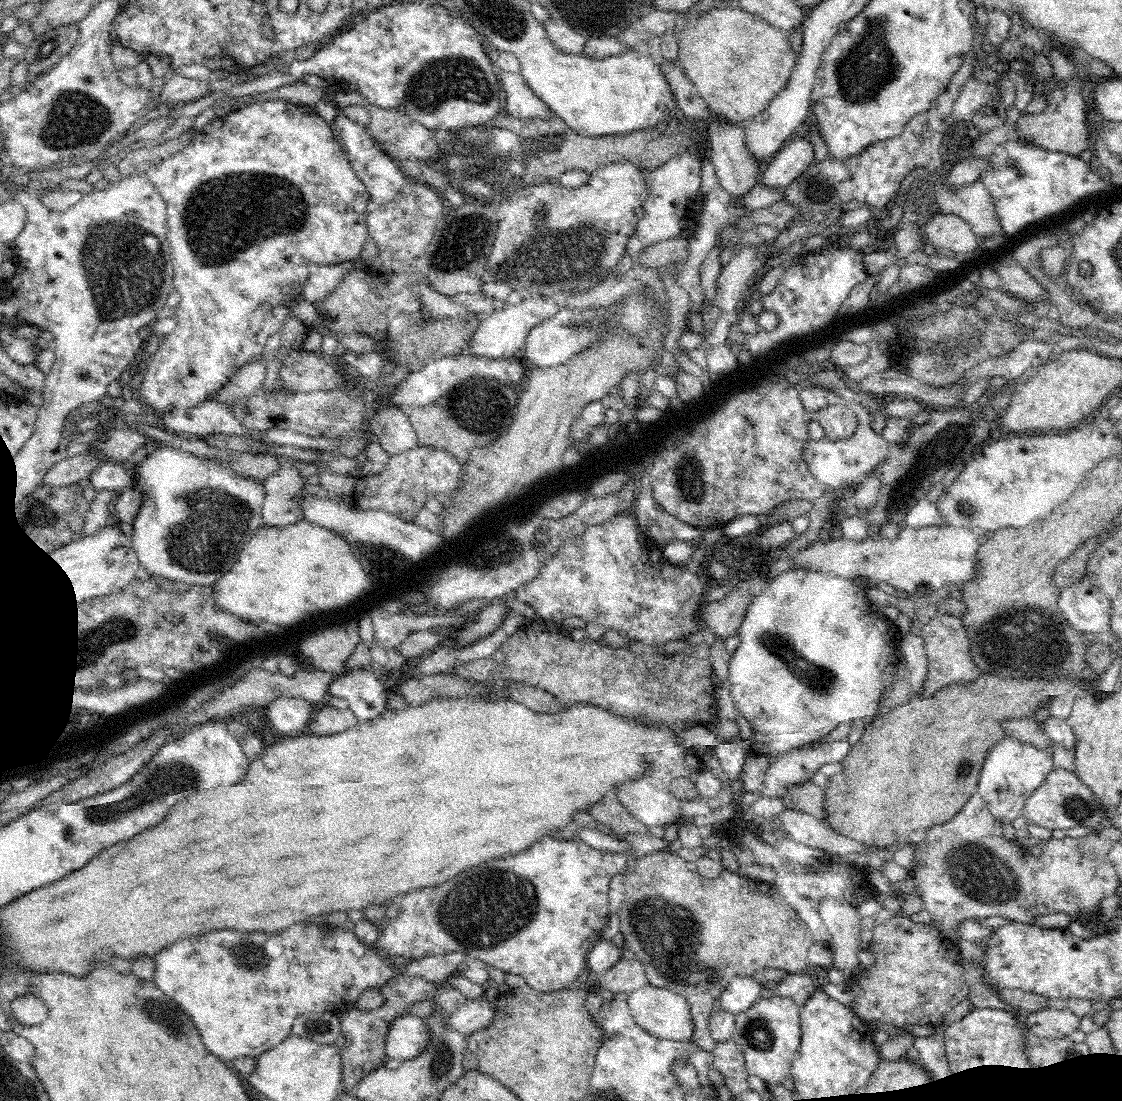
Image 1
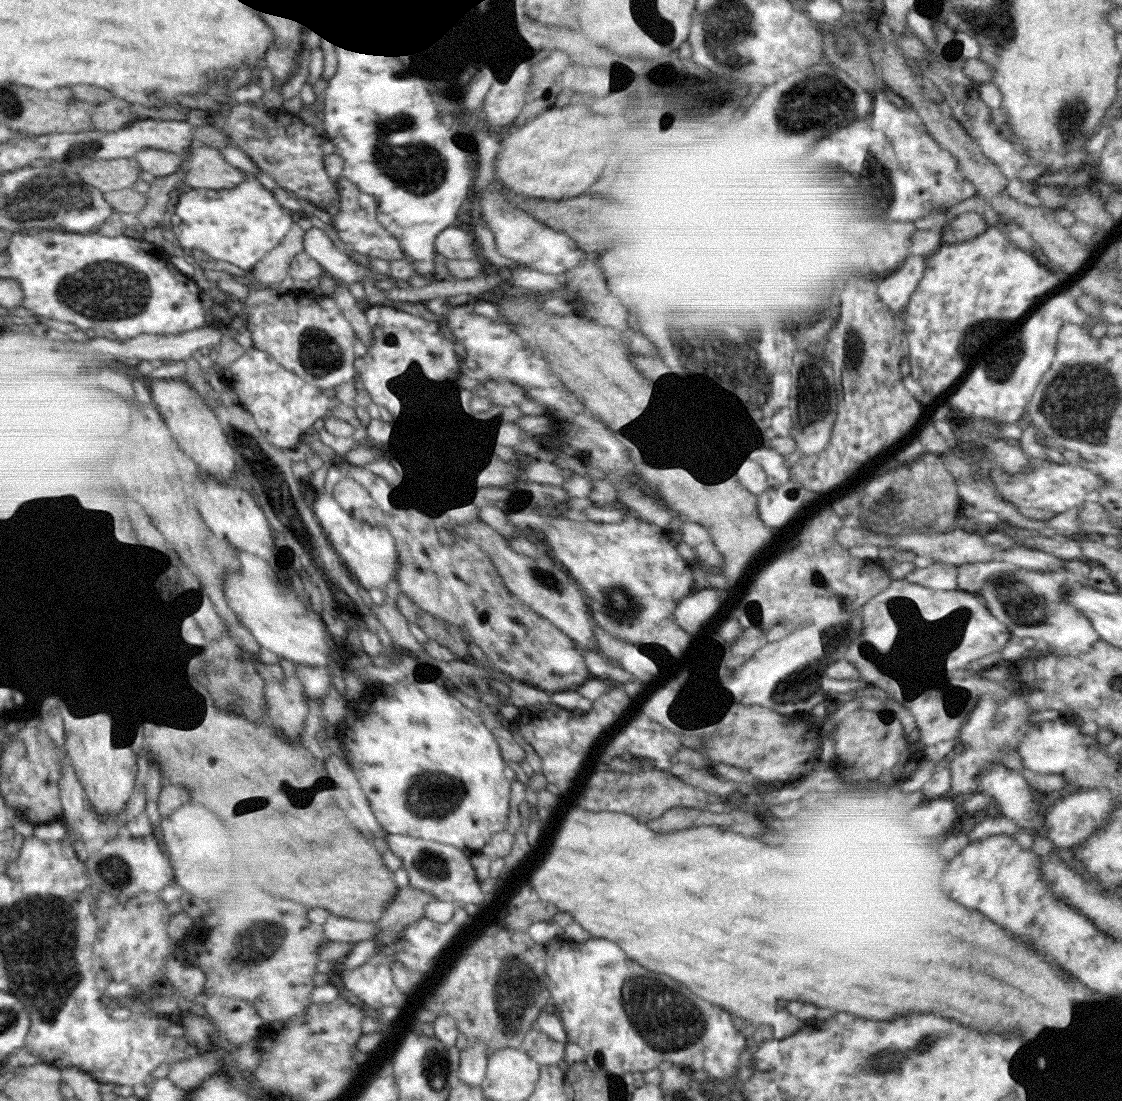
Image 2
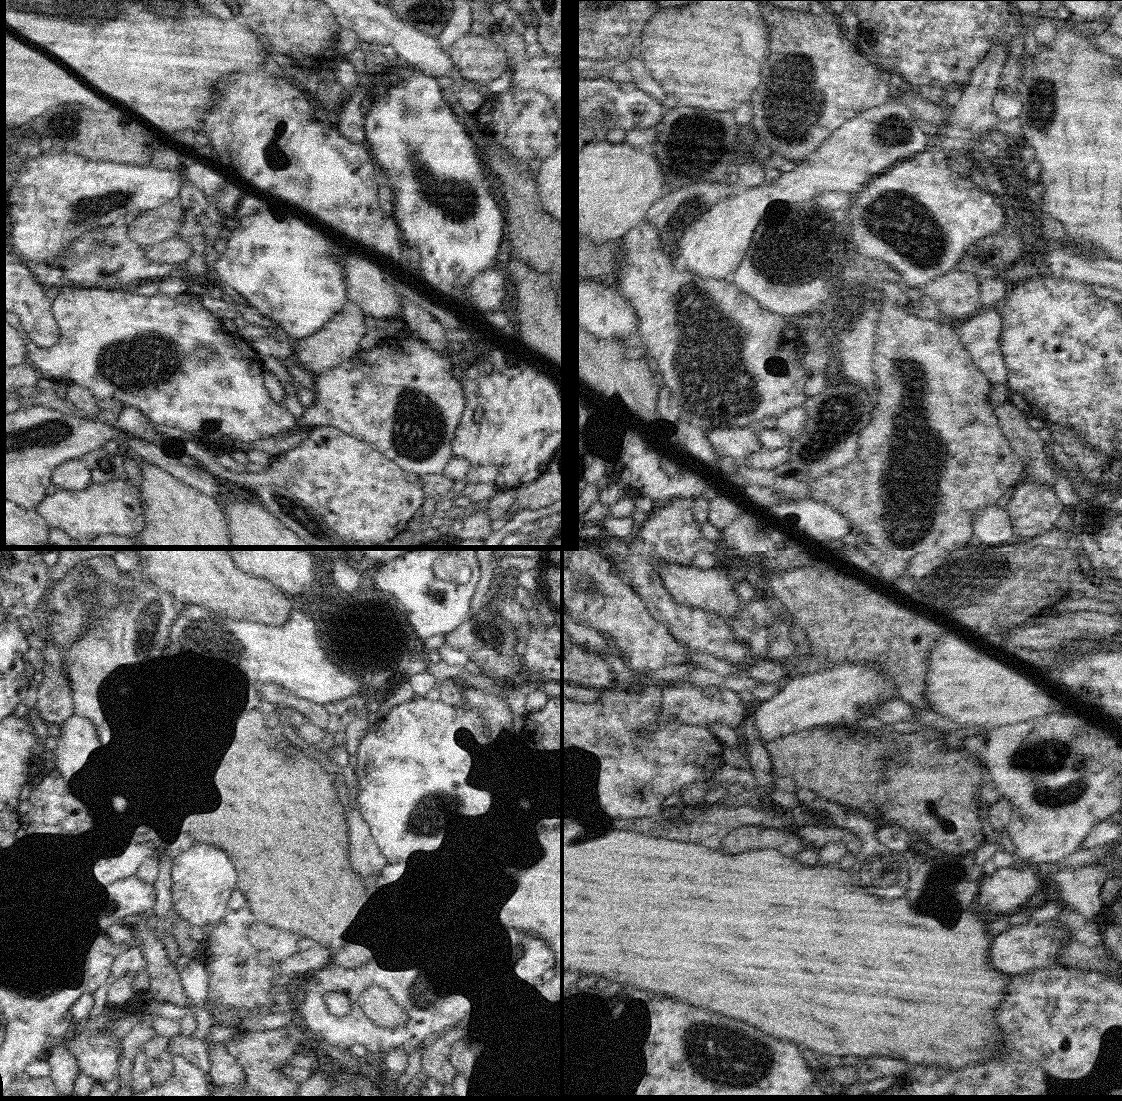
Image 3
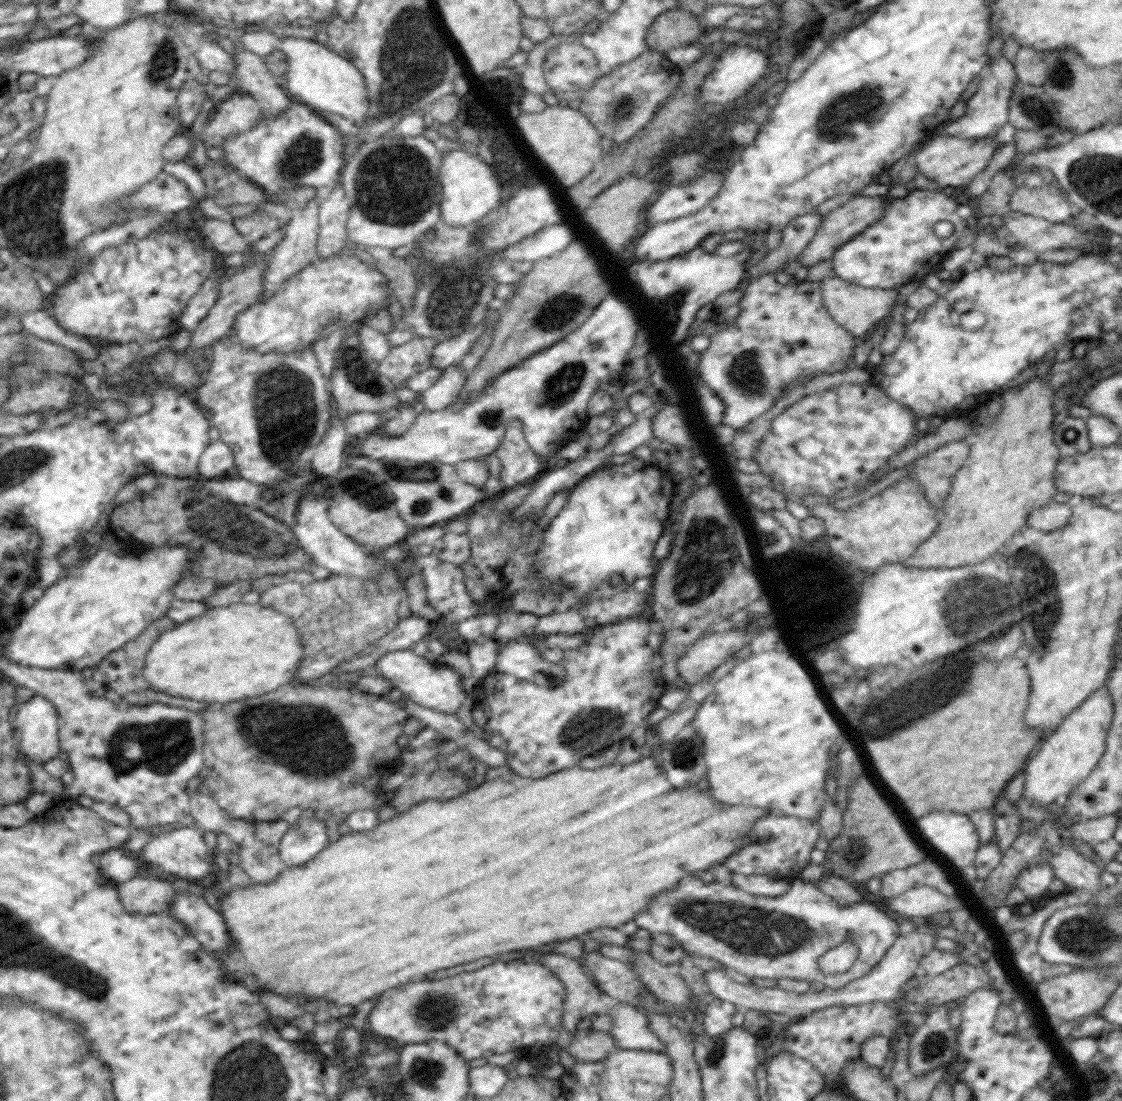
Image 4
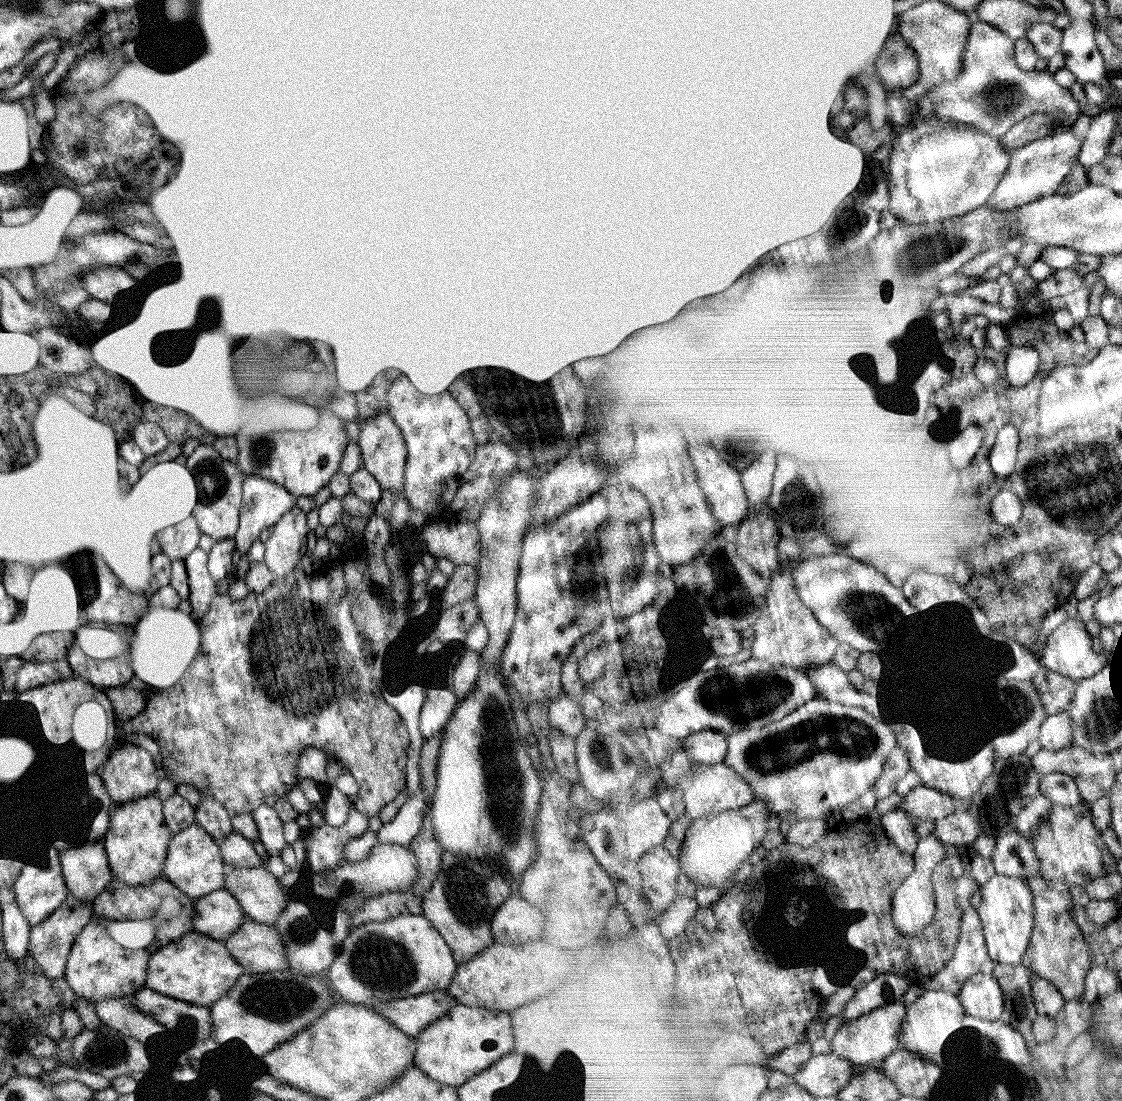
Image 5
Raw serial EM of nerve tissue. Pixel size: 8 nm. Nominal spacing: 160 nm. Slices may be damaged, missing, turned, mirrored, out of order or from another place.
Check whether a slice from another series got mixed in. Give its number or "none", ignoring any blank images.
5

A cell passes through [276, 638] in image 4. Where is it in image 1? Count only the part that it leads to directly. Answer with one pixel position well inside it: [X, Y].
[307, 577]

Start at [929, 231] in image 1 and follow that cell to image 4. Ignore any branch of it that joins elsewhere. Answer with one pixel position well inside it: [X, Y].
[836, 228]

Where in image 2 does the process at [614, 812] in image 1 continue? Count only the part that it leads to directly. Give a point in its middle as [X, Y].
[522, 918]

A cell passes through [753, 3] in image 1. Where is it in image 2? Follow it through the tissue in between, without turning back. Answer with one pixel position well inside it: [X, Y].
[545, 75]

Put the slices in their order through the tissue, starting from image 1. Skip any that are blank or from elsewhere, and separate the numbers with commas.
1, 2, 3, 4

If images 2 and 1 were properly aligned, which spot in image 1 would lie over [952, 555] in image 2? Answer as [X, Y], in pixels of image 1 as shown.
[273, 479]

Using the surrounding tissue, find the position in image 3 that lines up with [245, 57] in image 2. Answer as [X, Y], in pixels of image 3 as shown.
[284, 87]

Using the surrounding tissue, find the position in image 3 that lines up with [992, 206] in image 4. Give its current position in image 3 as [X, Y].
[186, 240]

